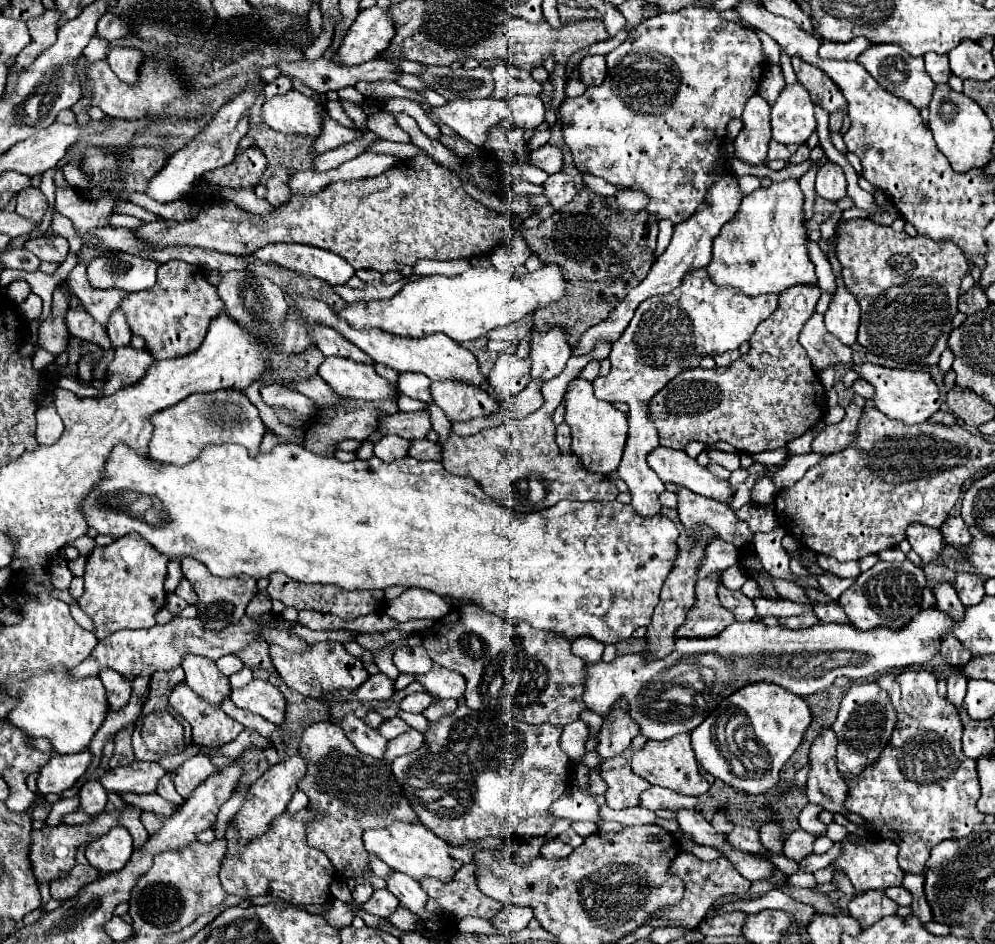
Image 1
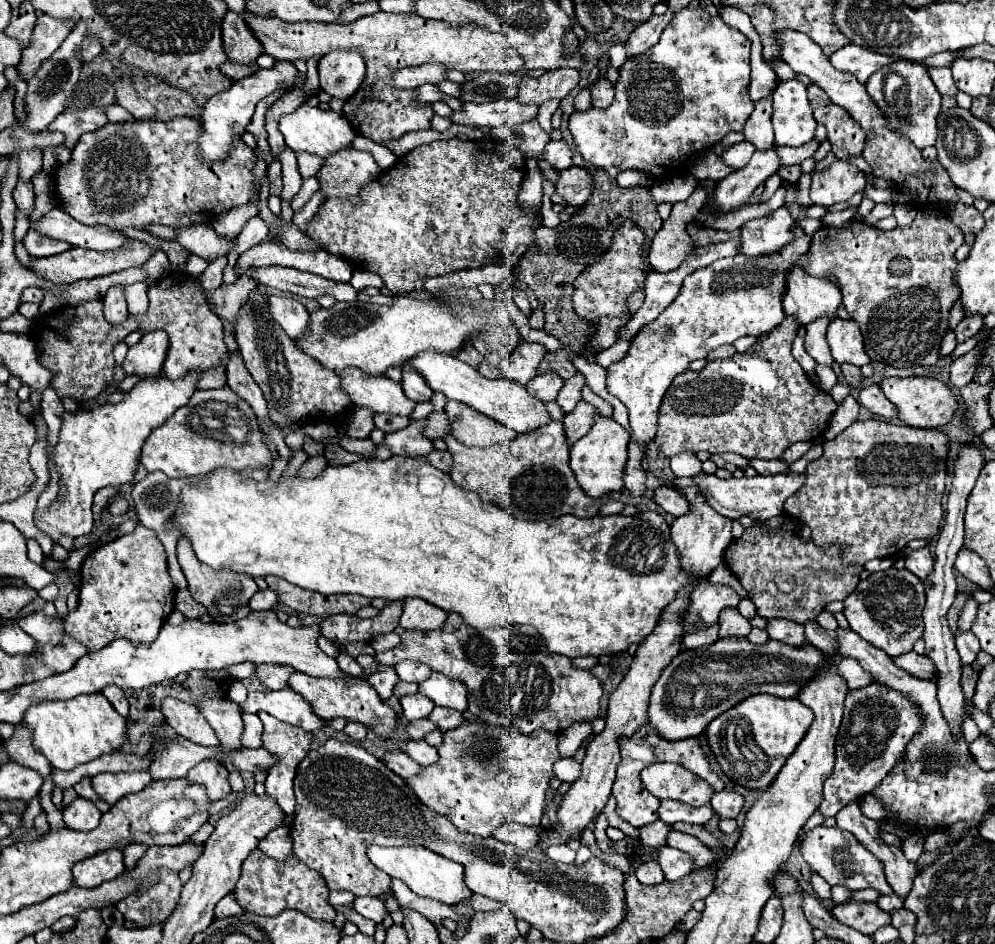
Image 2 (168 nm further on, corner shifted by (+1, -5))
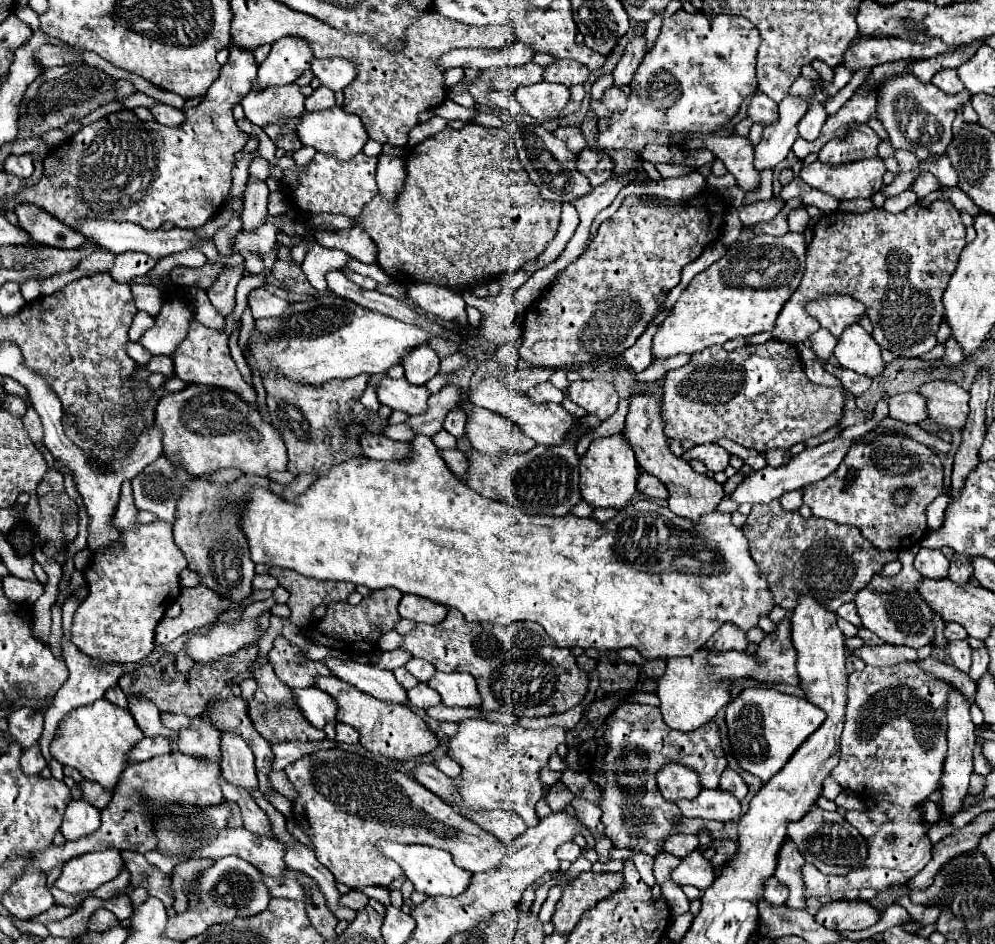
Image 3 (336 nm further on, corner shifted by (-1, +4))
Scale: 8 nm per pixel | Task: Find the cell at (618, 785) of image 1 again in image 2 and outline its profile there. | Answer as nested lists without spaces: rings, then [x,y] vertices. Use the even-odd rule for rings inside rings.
[[[649,724],[641,726],[641,730],[637,730],[637,734],[633,734],[633,738],[621,740],[621,762],[617,766],[617,778],[613,784],[613,796],[617,800],[617,814],[635,828],[641,828],[649,822],[655,822],[657,820],[657,806],[659,806],[659,800],[643,788],[643,784],[639,780],[639,772],[653,762],[665,761],[687,766],[687,770],[697,772],[717,792],[725,788],[725,782],[709,768],[709,762],[705,760],[705,754],[701,752],[699,738],[687,738],[685,742],[665,742],[663,738],[657,738],[657,734],[653,734],[653,728]]]

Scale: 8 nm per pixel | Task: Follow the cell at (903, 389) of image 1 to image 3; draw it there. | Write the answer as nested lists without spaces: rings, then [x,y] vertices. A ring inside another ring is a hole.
[[[931,381],[925,383],[921,387],[921,395],[927,399],[927,411],[929,411],[929,419],[935,421],[941,427],[953,427],[953,429],[963,429],[967,423],[967,415],[969,415],[969,393],[965,389],[961,389],[957,383],[951,381]]]

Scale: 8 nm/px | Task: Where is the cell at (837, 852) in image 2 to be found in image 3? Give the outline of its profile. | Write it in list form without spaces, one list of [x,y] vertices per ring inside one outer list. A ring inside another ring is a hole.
[[[813,805],[803,819],[787,825],[787,835],[793,839],[799,853],[803,853],[803,859],[827,875],[849,873],[849,869],[857,869],[867,859],[867,843],[861,833],[853,825],[847,825],[839,813],[823,811],[817,805]]]

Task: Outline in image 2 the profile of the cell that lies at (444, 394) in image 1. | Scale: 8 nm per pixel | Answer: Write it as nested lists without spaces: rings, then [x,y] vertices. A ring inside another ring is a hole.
[[[447,400],[445,414],[449,418],[451,434],[459,438],[459,442],[467,446],[489,446],[511,442],[515,432],[509,430],[505,424],[479,414],[477,410],[461,404],[457,400]]]

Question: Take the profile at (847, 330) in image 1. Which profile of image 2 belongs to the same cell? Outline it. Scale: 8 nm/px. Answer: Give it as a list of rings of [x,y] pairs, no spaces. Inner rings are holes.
[[[835,318],[827,328],[827,344],[835,362],[865,366],[869,364],[869,356],[863,348],[863,336],[855,320]]]

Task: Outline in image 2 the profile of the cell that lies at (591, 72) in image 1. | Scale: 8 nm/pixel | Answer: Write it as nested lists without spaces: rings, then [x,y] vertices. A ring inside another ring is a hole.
[[[597,78],[589,86],[589,92],[591,92],[591,102],[595,108],[609,106],[609,102],[613,100],[613,84],[607,78]]]

